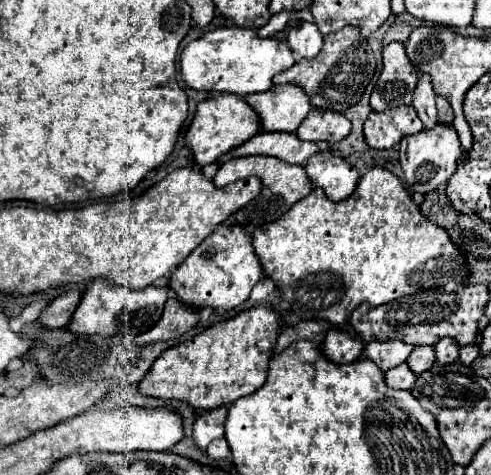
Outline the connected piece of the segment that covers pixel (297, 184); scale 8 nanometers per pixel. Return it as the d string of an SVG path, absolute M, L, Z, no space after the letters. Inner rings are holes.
M254 155L254 157L236 157L236 159L230 159L226 163L220 165L218 173L214 175L212 183L216 187L224 187L228 183L234 183L238 179L244 179L244 177L250 177L250 175L256 175L262 179L264 183L264 193L260 193L260 199L254 199L250 205L250 209L242 207L238 213L236 213L236 221L240 225L244 225L250 233L258 227L258 225L264 225L264 223L270 223L270 221L276 221L278 217L282 217L292 205L296 205L300 199L308 197L310 191L312 191L312 181L306 173L306 169L302 165L290 165L278 157L266 157L266 155ZM260 209L274 209L274 211L260 211Z

